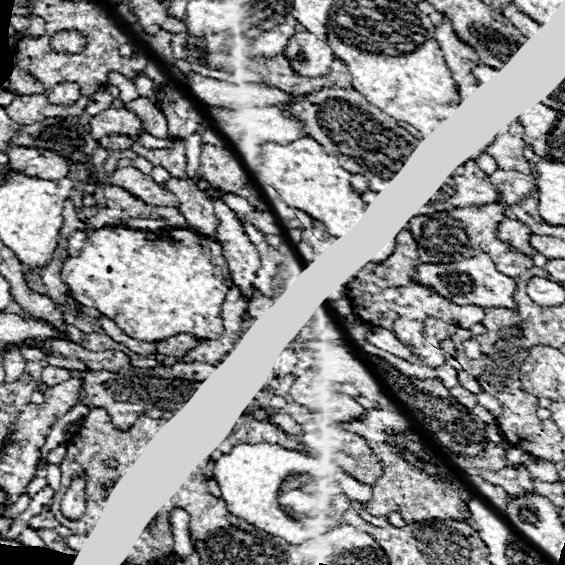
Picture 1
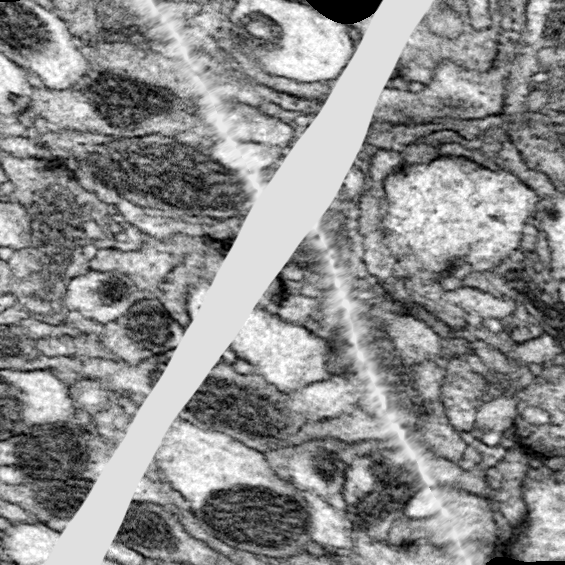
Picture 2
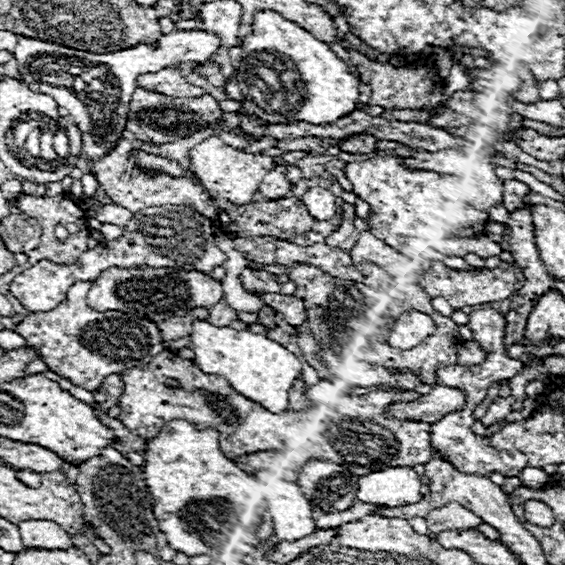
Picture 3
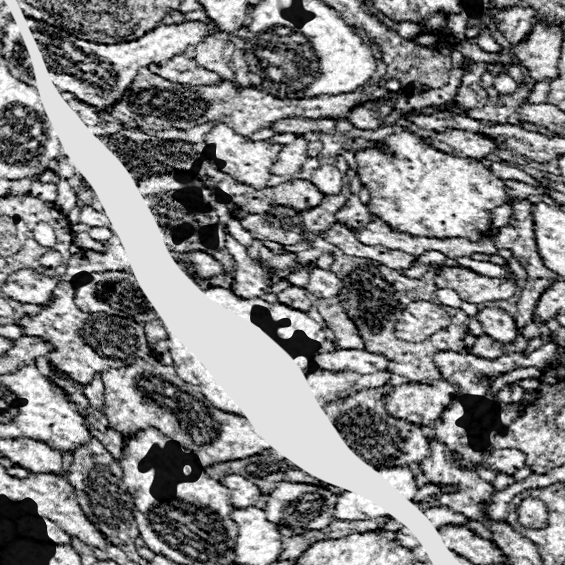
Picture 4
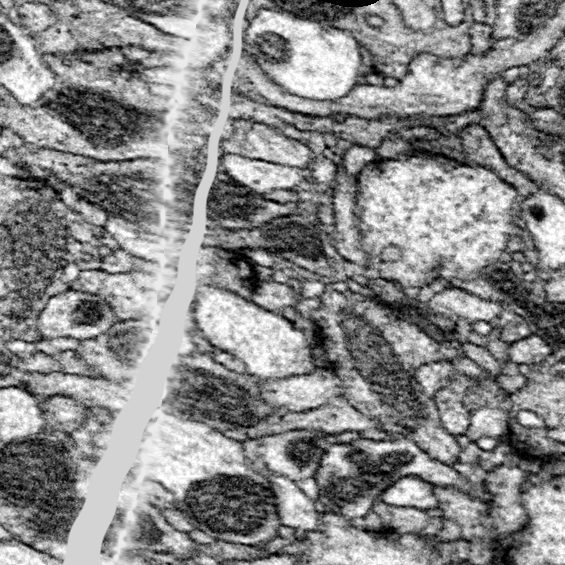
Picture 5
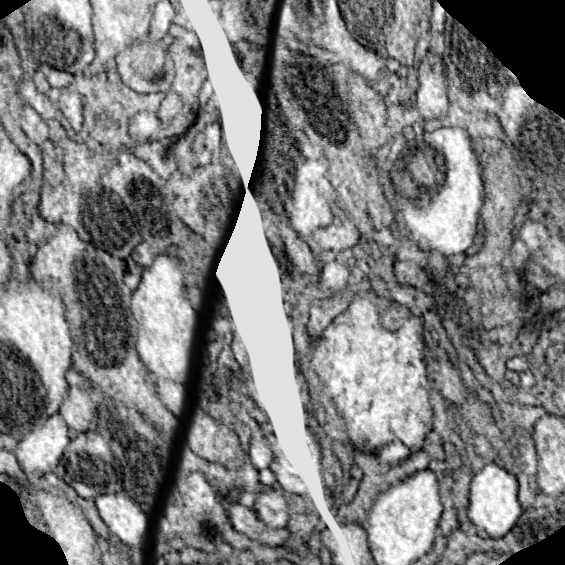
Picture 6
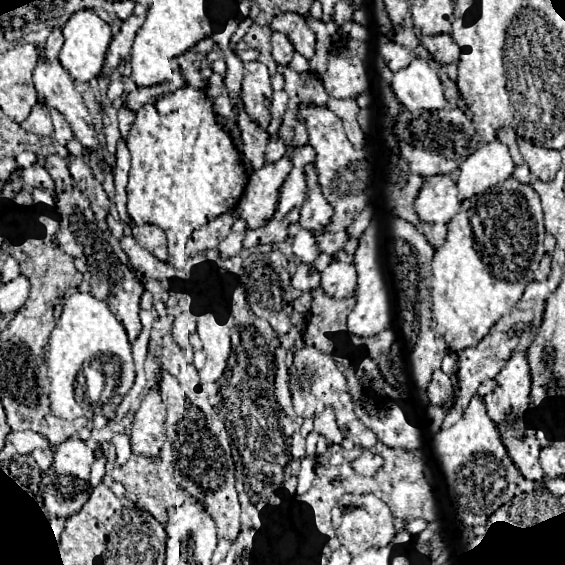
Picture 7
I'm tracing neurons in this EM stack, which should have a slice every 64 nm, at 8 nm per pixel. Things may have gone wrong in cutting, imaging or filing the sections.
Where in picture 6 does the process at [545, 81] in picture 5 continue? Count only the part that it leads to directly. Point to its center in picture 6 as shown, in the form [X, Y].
[523, 416]

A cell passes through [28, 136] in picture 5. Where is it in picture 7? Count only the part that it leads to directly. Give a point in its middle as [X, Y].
[192, 449]

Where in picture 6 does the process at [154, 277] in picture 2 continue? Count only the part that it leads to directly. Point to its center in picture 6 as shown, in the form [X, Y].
[211, 204]

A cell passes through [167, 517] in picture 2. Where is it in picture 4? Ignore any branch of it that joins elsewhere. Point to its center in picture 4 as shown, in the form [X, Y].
[43, 495]

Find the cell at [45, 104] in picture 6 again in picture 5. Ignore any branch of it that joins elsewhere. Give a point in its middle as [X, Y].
[19, 348]

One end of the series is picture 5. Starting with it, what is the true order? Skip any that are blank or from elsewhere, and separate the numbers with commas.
5, 2, 1, 7, 6, 4, 3

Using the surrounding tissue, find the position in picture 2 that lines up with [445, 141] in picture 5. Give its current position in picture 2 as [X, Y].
[467, 144]

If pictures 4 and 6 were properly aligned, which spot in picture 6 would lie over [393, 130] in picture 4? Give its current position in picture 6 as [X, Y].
[413, 308]

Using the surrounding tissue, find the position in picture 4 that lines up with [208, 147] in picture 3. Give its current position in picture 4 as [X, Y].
[215, 132]

